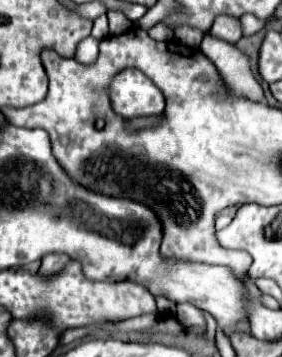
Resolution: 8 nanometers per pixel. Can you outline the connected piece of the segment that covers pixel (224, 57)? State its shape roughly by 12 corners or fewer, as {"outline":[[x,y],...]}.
{"outline":[[203,37],[201,51],[225,85],[251,101],[265,101],[247,57],[235,45]]}

